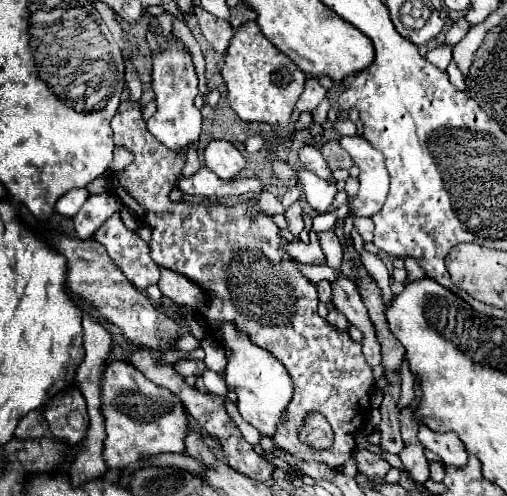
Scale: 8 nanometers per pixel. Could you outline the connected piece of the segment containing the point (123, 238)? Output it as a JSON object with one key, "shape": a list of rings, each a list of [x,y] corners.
{"shape":[[[120,212],[112,214],[96,230],[94,240],[106,248],[108,256],[136,288],[144,290],[146,286],[158,282],[158,264],[152,260],[148,244],[134,230],[128,230],[122,224]]]}

